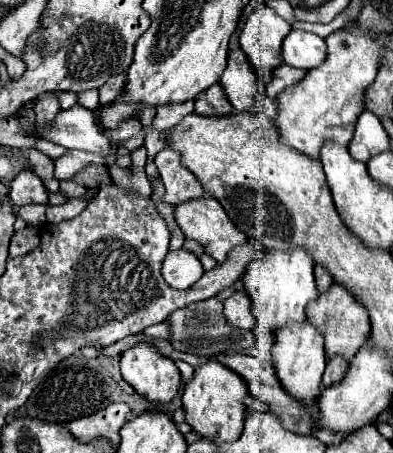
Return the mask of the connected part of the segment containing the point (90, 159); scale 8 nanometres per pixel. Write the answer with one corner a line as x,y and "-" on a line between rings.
69,150
65,156
55,160
55,180
71,180
85,166
105,166
105,158
101,154
91,154
83,150

